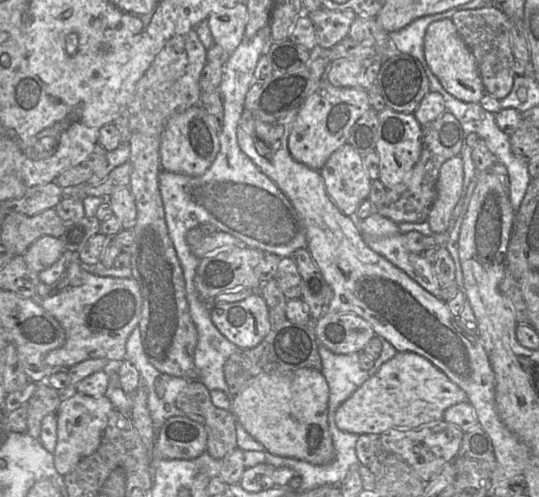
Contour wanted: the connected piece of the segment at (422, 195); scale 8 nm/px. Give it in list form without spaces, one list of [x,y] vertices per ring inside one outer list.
[[[448,111],[422,126],[422,152],[418,162],[401,183],[388,189],[383,200],[376,205],[377,213],[396,224],[426,222],[437,196],[440,168],[447,160],[460,156],[465,137],[460,122]]]

